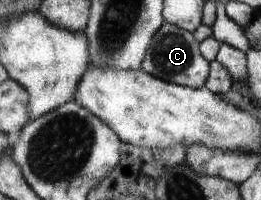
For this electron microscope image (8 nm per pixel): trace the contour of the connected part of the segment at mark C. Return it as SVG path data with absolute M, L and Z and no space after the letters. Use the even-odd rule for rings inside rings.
M165 23L153 37L152 48L143 61L143 69L145 73L163 81L170 81L183 87L203 89L211 73L211 62L201 53L200 43L195 40L193 33L175 27L171 23Z

